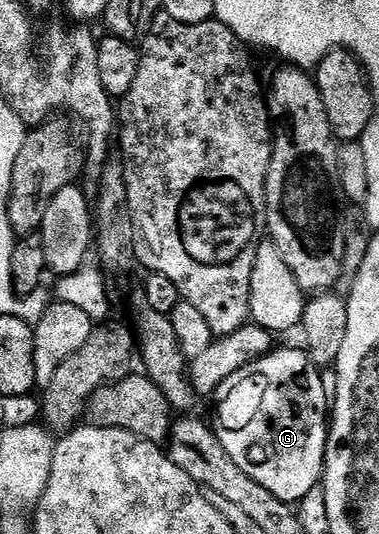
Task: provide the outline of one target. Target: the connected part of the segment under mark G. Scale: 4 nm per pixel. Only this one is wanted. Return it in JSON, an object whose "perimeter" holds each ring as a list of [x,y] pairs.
{"perimeter":[[[276,347],[259,360],[253,360],[243,369],[227,378],[218,388],[223,401],[215,412],[213,427],[221,446],[229,458],[253,478],[261,482],[269,494],[288,502],[298,502],[314,488],[320,487],[323,478],[323,459],[327,453],[329,427],[329,388],[323,385],[320,369],[316,368],[302,347]]]}

